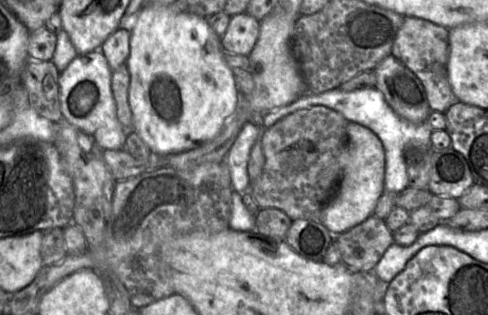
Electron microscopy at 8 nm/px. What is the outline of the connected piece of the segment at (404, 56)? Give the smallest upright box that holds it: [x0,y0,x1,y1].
[391,16,459,113]

